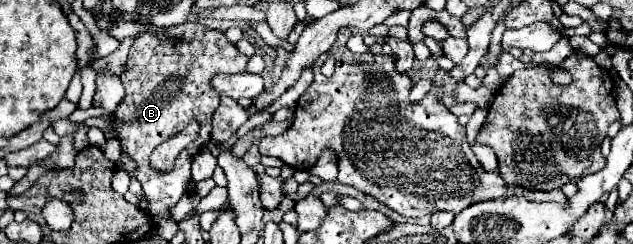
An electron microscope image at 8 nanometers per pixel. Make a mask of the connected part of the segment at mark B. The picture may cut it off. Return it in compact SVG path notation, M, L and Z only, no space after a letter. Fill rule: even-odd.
M184 23L166 31L180 37L180 41L176 45L162 45L156 35L142 33L132 43L126 63L128 69L120 75L126 95L114 113L114 129L118 133L122 155L128 155L136 163L132 175L144 187L150 213L160 219L170 217L170 207L184 195L186 183L192 177L190 165L194 157L210 141L212 115L220 105L220 95L210 87L210 77L214 73L242 73L248 63L248 57L238 53L222 31L208 29L200 23ZM194 117L200 119L200 135L176 157L174 169L168 173L152 169L150 153L170 135L182 131Z

